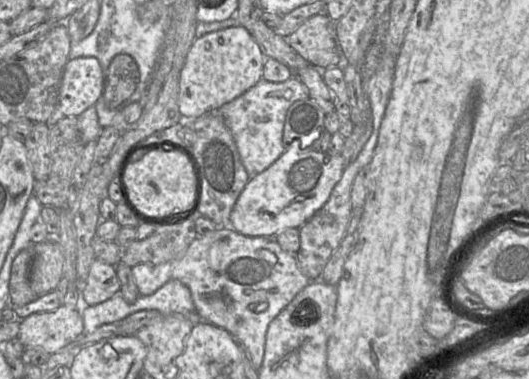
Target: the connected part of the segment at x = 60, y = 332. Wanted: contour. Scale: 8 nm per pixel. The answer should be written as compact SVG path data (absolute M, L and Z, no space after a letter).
M60 305L55 310L32 313L21 319L17 338L24 347L41 347L48 354L52 354L73 344L83 330L83 318L79 311L75 307Z

